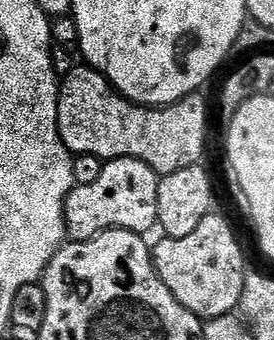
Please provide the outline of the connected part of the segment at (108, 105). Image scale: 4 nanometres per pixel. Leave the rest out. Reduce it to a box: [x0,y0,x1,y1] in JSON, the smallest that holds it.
[58,64,206,175]

